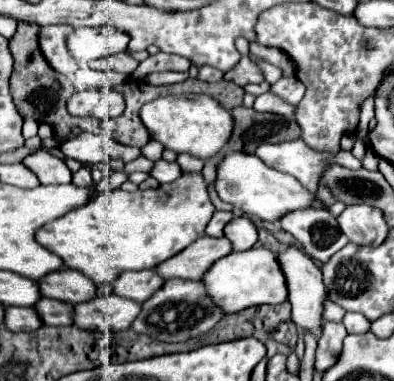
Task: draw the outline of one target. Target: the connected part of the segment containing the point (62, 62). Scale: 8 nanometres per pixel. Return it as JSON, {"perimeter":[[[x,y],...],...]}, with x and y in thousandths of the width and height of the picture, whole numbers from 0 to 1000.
{"perimeter":[[[117,66],[102,76],[102,129],[112,134],[122,165],[157,197],[198,181],[198,160],[178,144],[168,123],[168,102],[183,81],[188,76],[178,66]]]}

